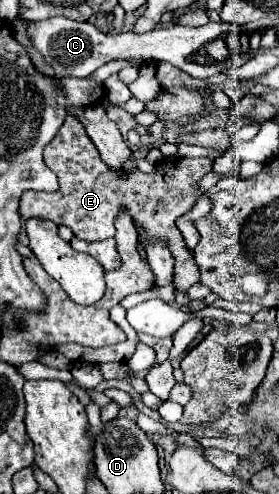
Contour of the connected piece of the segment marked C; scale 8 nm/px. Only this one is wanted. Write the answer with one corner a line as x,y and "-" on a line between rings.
55,16
49,20
41,20
41,22
29,22
27,24
27,34
31,36
31,44
37,46
37,50
43,54
43,60
47,60
47,64
53,66
53,70
57,72
57,76
77,76
77,78
85,78
89,74
93,74
99,66
111,62
111,60
129,60
129,58
153,58
153,60
165,60
171,62
173,66
181,68
183,72
187,72
193,78
211,78
213,74
225,72
225,68
231,66
241,66
247,60
247,54
241,54
237,58
231,58
231,64
225,62
215,62
207,50
205,44
217,40
217,38
225,38
225,28
227,24
215,24
209,22
205,26
199,28
189,28
189,26
173,26
173,28
155,28
153,32
147,34
133,34
133,32
121,32
121,34
103,34
99,32
93,24
89,22
75,22
71,18
63,18
63,16

